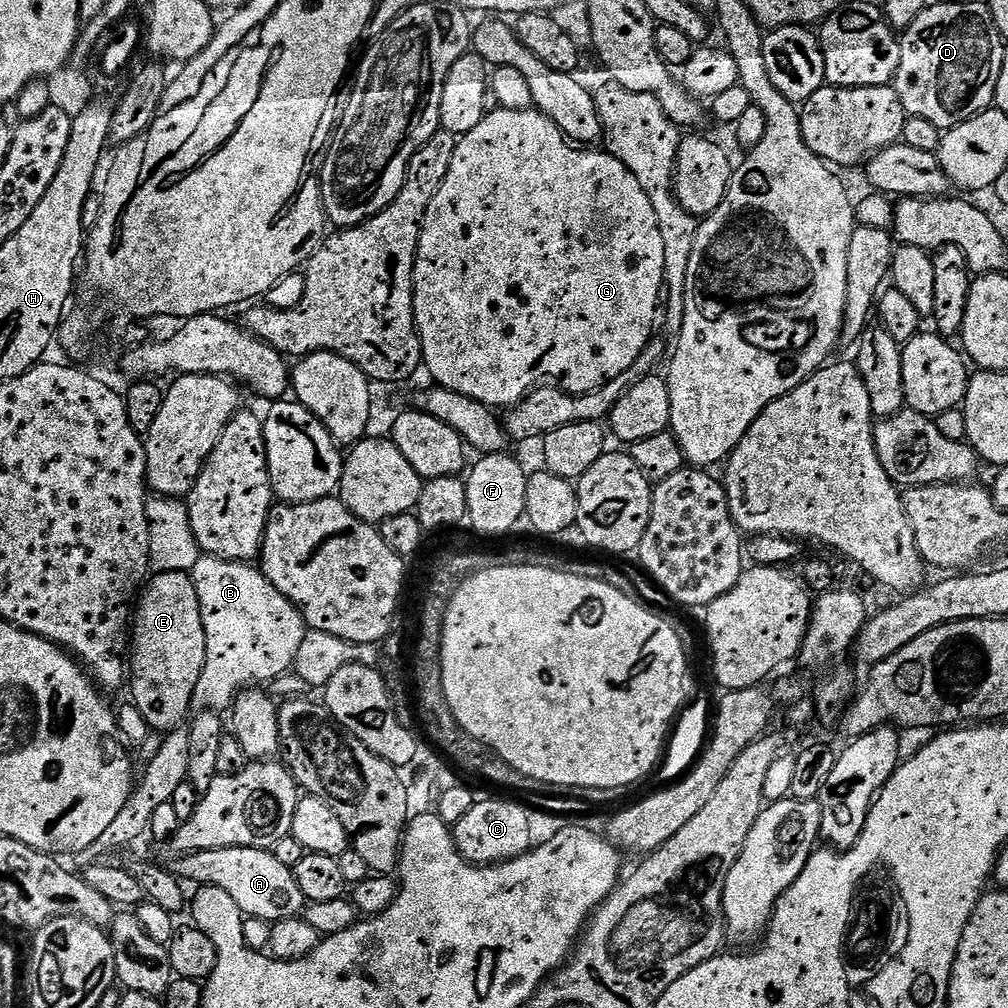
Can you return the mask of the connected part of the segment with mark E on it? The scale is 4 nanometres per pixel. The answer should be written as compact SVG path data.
M155 573L136 604L130 640L132 700L153 731L175 731L191 711L194 688L206 658L200 599L189 573Z

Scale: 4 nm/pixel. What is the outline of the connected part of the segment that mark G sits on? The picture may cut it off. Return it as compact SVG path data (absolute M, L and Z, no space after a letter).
M532 108L491 109L474 130L457 139L454 158L450 158L450 170L446 170L446 178L442 186L438 186L438 194L434 194L434 202L430 202L420 226L412 294L416 331L420 333L420 345L424 351L422 364L439 387L466 394L466 398L474 398L487 408L507 410L519 404L532 389L549 382L555 382L565 392L573 394L593 392L628 372L649 347L656 307L661 307L665 291L665 251L658 217L634 174L611 153L596 150L592 146L577 146L570 142L550 118Z

